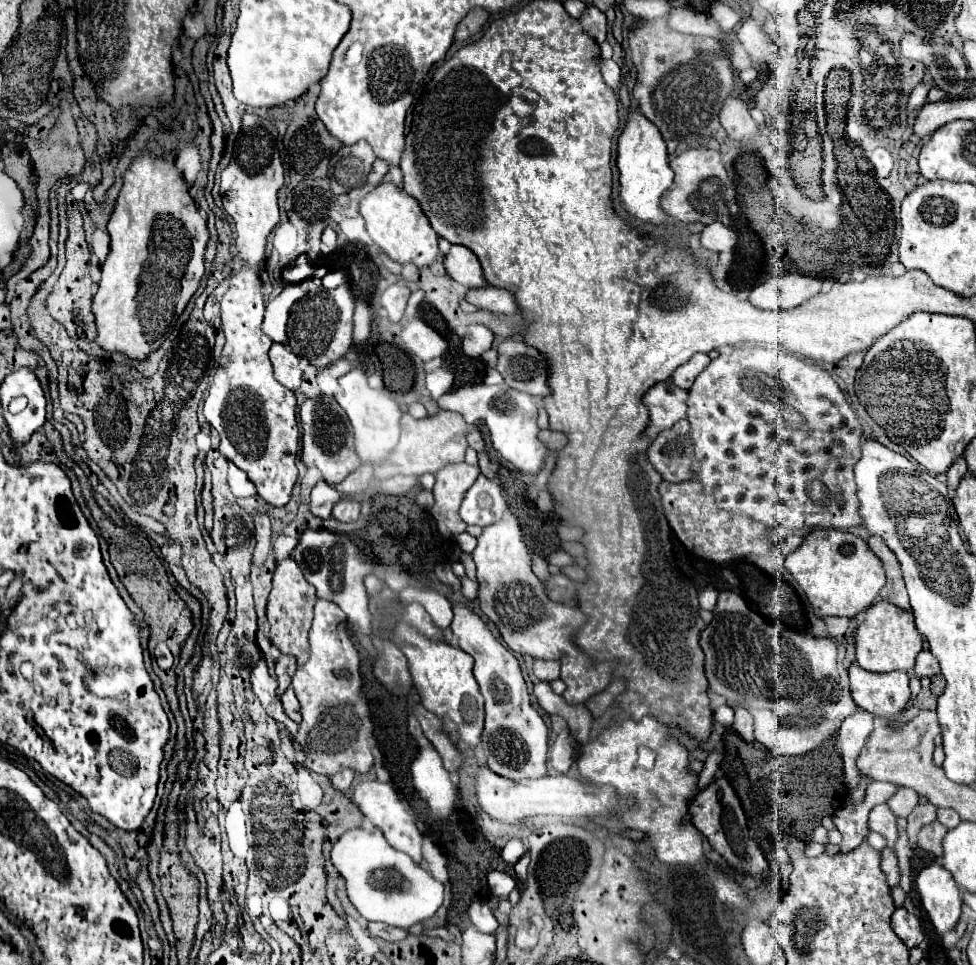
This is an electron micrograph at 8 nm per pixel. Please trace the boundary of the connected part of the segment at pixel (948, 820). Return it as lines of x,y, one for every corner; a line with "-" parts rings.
938,808
936,814
938,814
938,822
942,822
946,828
954,828
954,826
960,824
958,812
954,812
950,808

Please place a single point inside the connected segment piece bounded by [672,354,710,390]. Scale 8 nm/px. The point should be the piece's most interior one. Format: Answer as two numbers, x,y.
684,376

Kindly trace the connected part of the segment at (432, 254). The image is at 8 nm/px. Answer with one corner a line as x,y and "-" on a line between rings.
394,184
376,186
360,202
360,214
366,220
366,230
372,238
372,242
376,246
380,246
382,252
386,256
390,256
392,260
396,260
400,264
412,262
418,268
430,266
436,260
436,256
438,256
436,232
432,230
428,218
420,210
420,204
412,196
400,192
400,188
396,188

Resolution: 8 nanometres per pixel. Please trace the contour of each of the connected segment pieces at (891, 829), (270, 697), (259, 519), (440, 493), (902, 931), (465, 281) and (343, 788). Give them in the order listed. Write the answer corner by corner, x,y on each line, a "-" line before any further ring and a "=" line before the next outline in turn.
884,802
884,804
878,804
870,810
870,818
868,818
868,826
870,830
874,832
880,832
882,836
886,836
886,846
892,848
894,842
896,842
896,836
898,836
898,830
896,830
896,816
894,812
890,810
890,806
=
260,660
256,666
254,666
254,672
252,672
252,686
254,686
254,694
260,698
264,710
276,718
278,722
282,722
292,736
298,734
300,730
300,724
292,722
286,714
284,714
284,708
282,708
282,702
280,702
280,696
276,694
276,688
278,688
278,682
268,674
268,668
264,664
264,660
=
254,514
256,520
256,550
254,550
254,564
262,564
272,548
272,540
270,540
270,522
264,514
=
468,462
446,464
434,474
436,484
434,484
432,516
436,518
438,530
444,536
458,536
460,532
464,532
466,524
460,520
458,508
460,508
462,496
474,484
478,474
480,474
480,468
=
896,908
894,912
894,932
902,938
902,942
912,948
912,944
922,944
924,934
922,934
922,926
920,926
920,918
908,914
904,908
=
452,246
444,260
444,266
450,278
454,278
458,284
466,288
482,288
488,284
478,258
466,246
=
342,768
338,774
330,776
332,786
334,786
336,790
340,790
340,792
348,792
352,780
354,780
354,770
352,770
352,768

